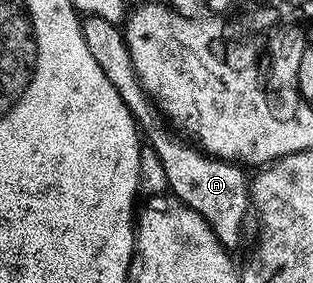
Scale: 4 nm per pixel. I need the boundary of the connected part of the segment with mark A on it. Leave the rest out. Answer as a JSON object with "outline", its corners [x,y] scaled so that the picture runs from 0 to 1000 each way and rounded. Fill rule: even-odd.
{"outline":[[[265,57],[262,120],[268,145],[281,152],[281,180],[294,180],[294,208],[319,223],[319,251],[345,265],[345,293],[371,307],[383,350],[396,350],[396,364],[428,403],[450,466],[479,481],[470,484],[473,505],[492,519],[498,548],[511,548],[511,576],[524,576],[540,678],[581,721],[623,739],[671,792],[671,813],[696,834],[703,862],[722,869],[725,883],[748,887],[773,852],[773,792],[786,781],[786,749],[802,749],[805,739],[805,654],[792,625],[786,640],[789,601],[744,565],[649,534],[629,509],[591,512],[575,488],[553,484],[530,459],[527,435],[505,417],[508,389],[454,311],[454,283],[441,272],[415,170],[403,159],[403,120],[380,92],[345,81],[345,67]]]}

